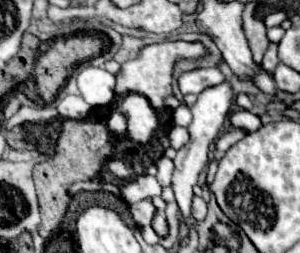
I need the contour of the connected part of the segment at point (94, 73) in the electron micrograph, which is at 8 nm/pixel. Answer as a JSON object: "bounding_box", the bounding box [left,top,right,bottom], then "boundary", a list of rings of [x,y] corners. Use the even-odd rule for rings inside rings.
{"bounding_box":[76,65,116,107],"boundary":[[[82,65],[78,69],[76,79],[78,79],[78,89],[88,105],[102,107],[114,99],[116,79],[106,69],[94,65]]]}

